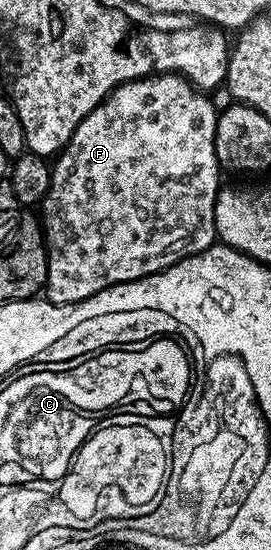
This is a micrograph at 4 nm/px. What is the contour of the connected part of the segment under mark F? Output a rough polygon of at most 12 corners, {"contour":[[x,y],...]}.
{"contour":[[118,85],[52,165],[44,297],[215,244],[219,110]]}

